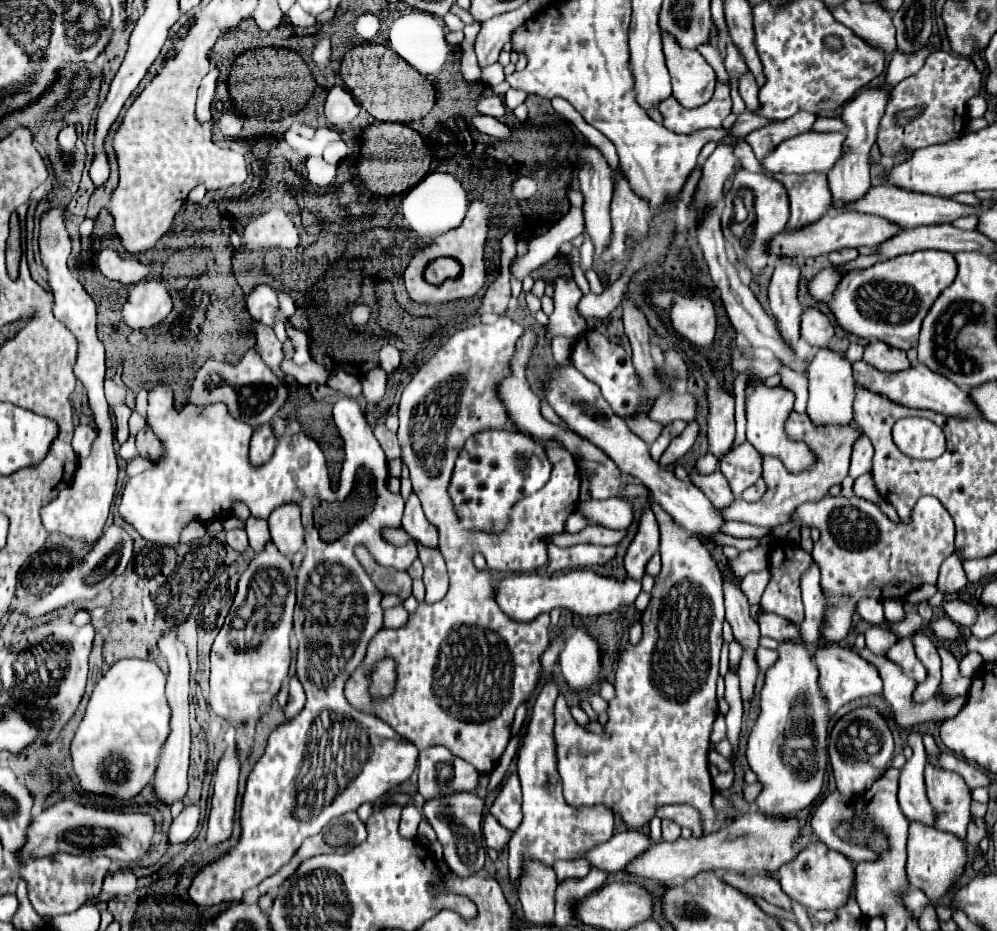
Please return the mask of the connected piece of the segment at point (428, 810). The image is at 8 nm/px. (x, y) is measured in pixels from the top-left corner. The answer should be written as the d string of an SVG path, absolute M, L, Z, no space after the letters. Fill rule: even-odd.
M473 793L451 795L443 799L431 799L423 807L425 819L435 829L439 843L443 845L443 859L447 867L457 877L471 877L485 867L485 843L481 833L481 815L483 815L483 801L477 799Z

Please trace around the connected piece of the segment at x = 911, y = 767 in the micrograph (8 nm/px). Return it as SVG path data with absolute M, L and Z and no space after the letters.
M921 732L910 733L908 745L913 755L901 769L899 805L909 821L923 821L927 825L933 825L931 807L927 807L927 797L923 791L923 767L925 767L923 734Z

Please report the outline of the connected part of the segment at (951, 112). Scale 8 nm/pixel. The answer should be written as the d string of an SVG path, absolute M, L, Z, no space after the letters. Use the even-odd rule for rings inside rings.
M941 49L931 53L919 73L903 79L893 87L891 109L885 111L879 125L879 153L883 157L895 157L905 149L919 149L931 143L957 139L965 133L967 101L979 93L981 73L975 69L969 57L953 55Z

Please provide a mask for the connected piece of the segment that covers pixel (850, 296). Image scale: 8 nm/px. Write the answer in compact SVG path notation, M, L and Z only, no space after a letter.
M915 251L899 255L891 261L875 263L869 269L849 271L837 283L831 297L829 311L837 325L859 339L879 339L889 347L909 351L917 345L919 327L927 311L941 295L941 291L953 283L957 263L951 253L945 251Z

